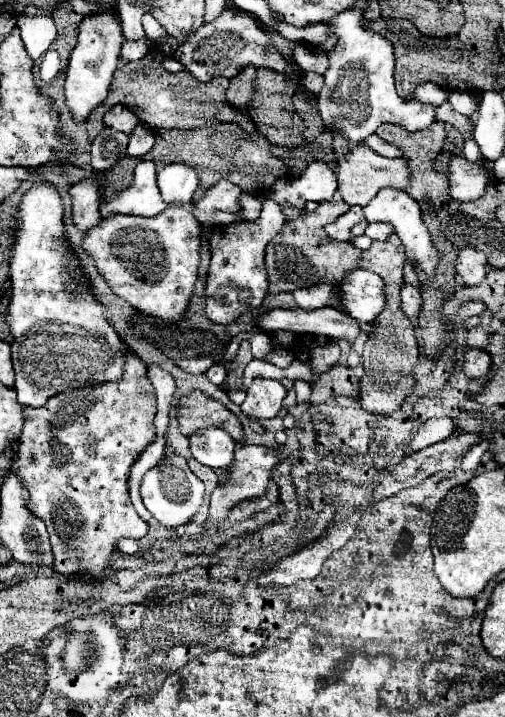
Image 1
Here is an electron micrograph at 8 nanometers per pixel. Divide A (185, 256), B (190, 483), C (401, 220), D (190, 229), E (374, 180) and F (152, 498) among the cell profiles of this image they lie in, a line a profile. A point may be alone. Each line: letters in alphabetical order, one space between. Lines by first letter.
A D
B F
C
E

